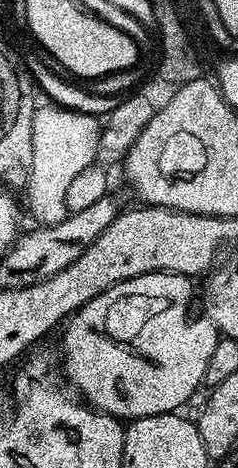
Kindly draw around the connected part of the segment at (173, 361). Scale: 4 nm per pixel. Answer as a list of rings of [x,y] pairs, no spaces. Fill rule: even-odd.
[[[151,272],[142,274],[138,278],[130,278],[121,284],[115,284],[113,288],[107,288],[102,294],[98,294],[92,300],[88,300],[68,317],[64,328],[64,372],[72,379],[71,387],[82,397],[83,403],[93,407],[98,412],[105,412],[108,416],[115,416],[124,422],[131,422],[143,416],[154,414],[166,414],[176,412],[199,388],[204,384],[206,366],[210,366],[210,358],[214,354],[218,343],[218,329],[211,320],[201,318],[195,320],[188,316],[188,307],[192,304],[193,281],[187,276],[180,276],[177,272]]]

